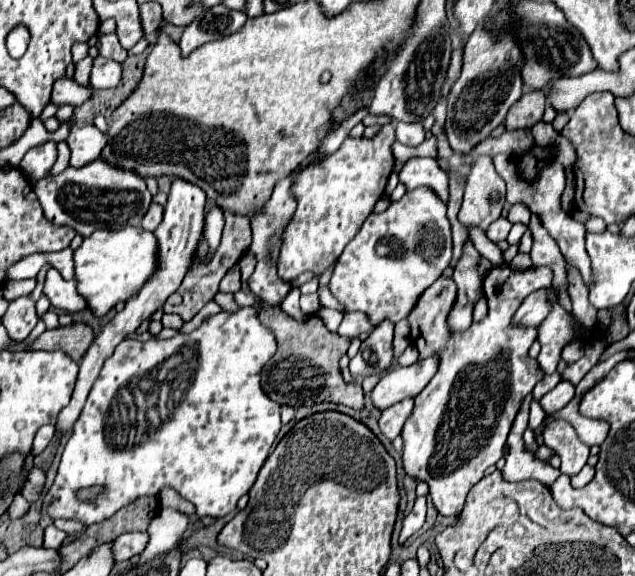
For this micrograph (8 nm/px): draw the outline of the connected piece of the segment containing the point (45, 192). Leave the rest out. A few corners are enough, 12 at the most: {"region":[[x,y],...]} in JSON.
{"region":[[103,160],[35,182],[47,220],[83,238],[139,226],[145,180]]}

